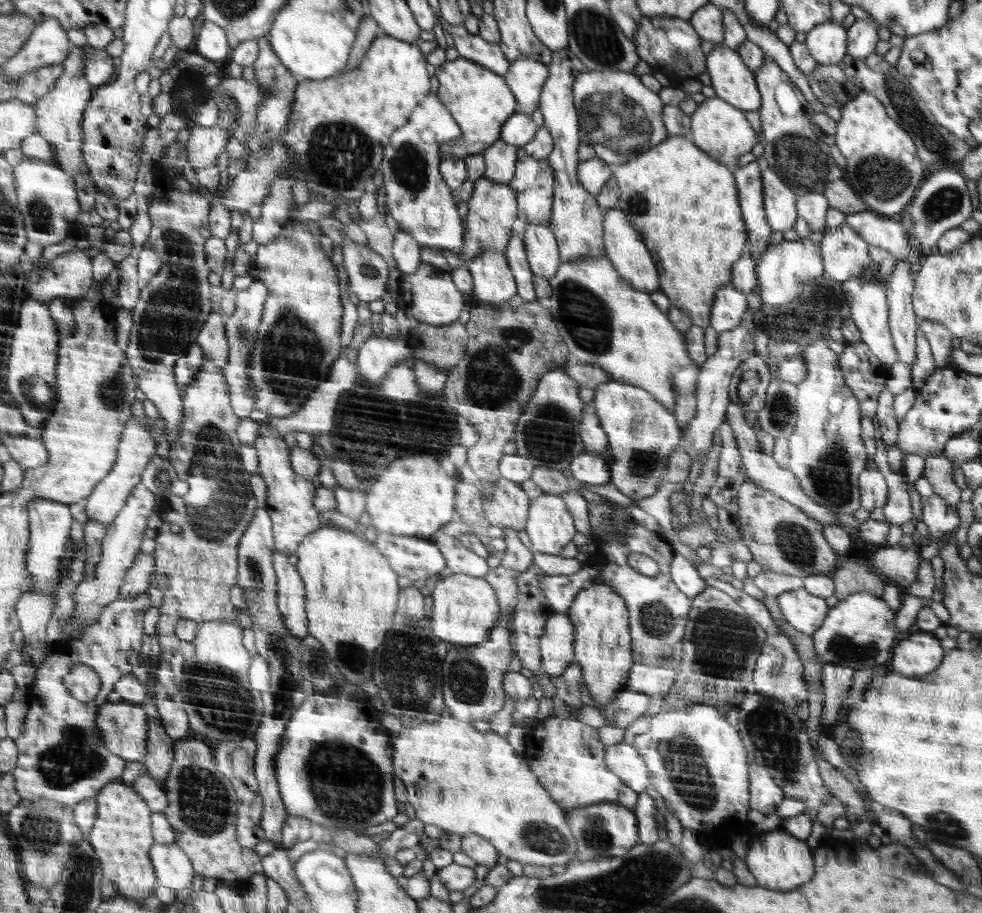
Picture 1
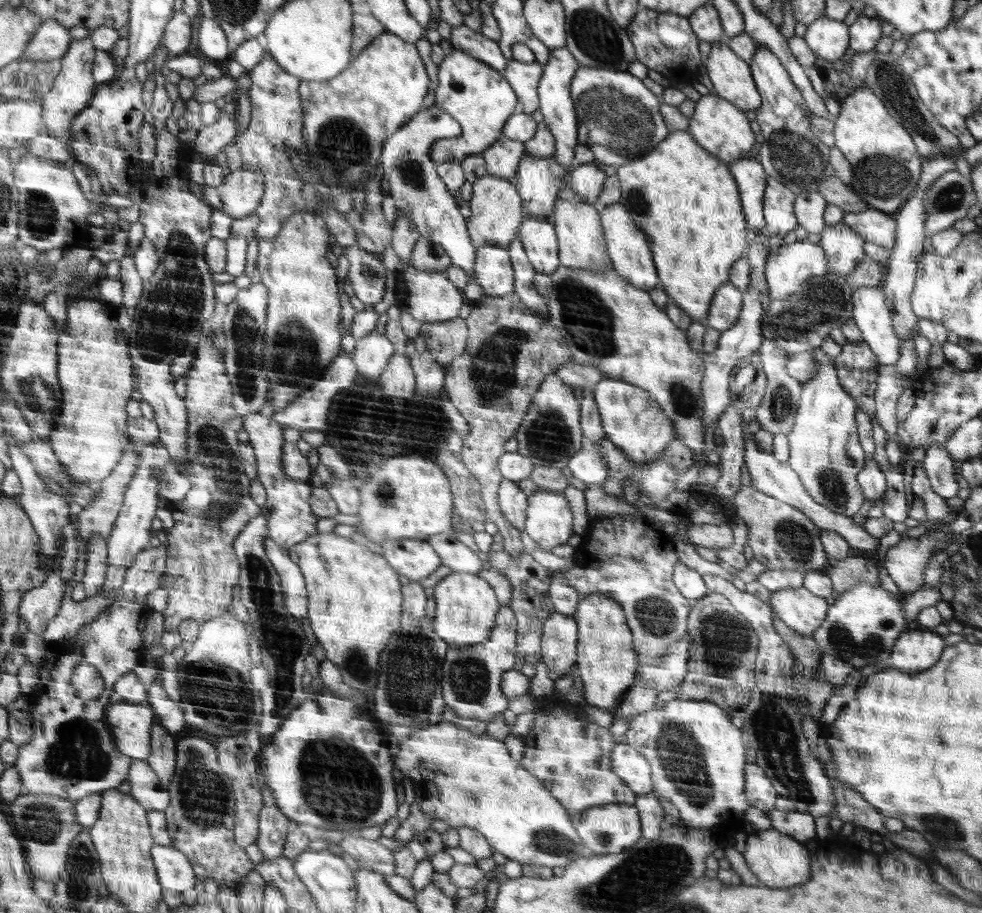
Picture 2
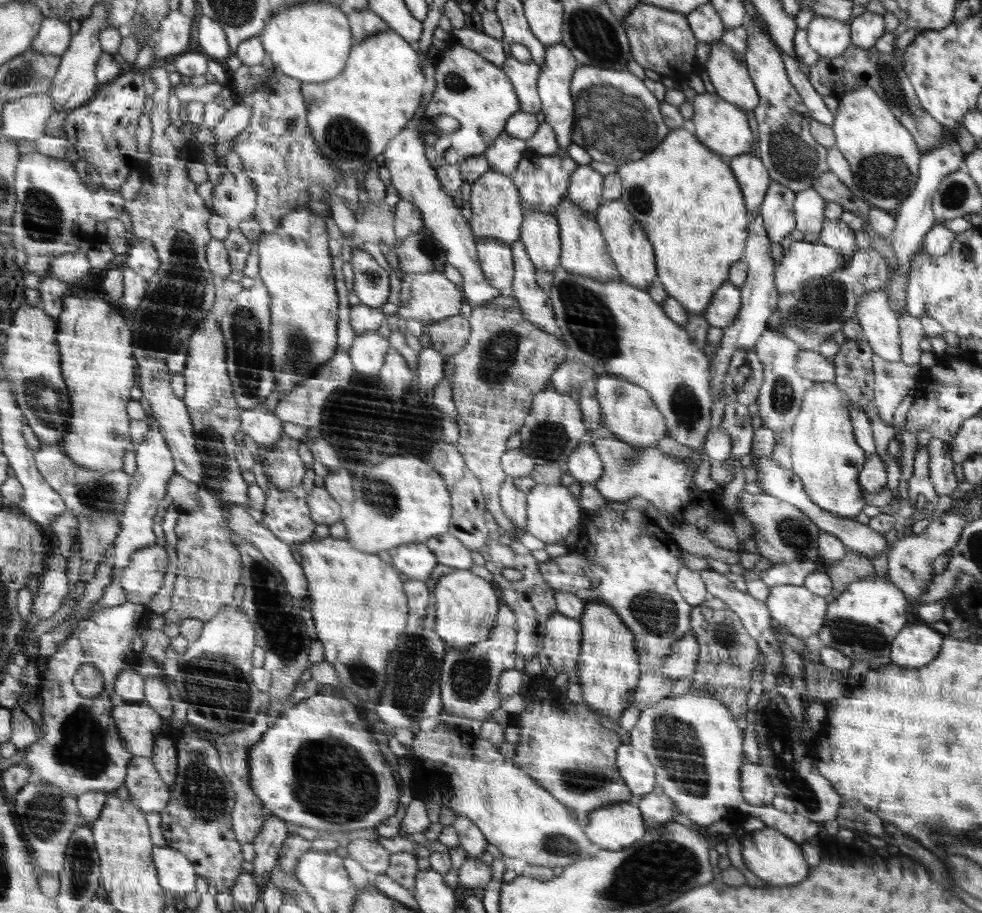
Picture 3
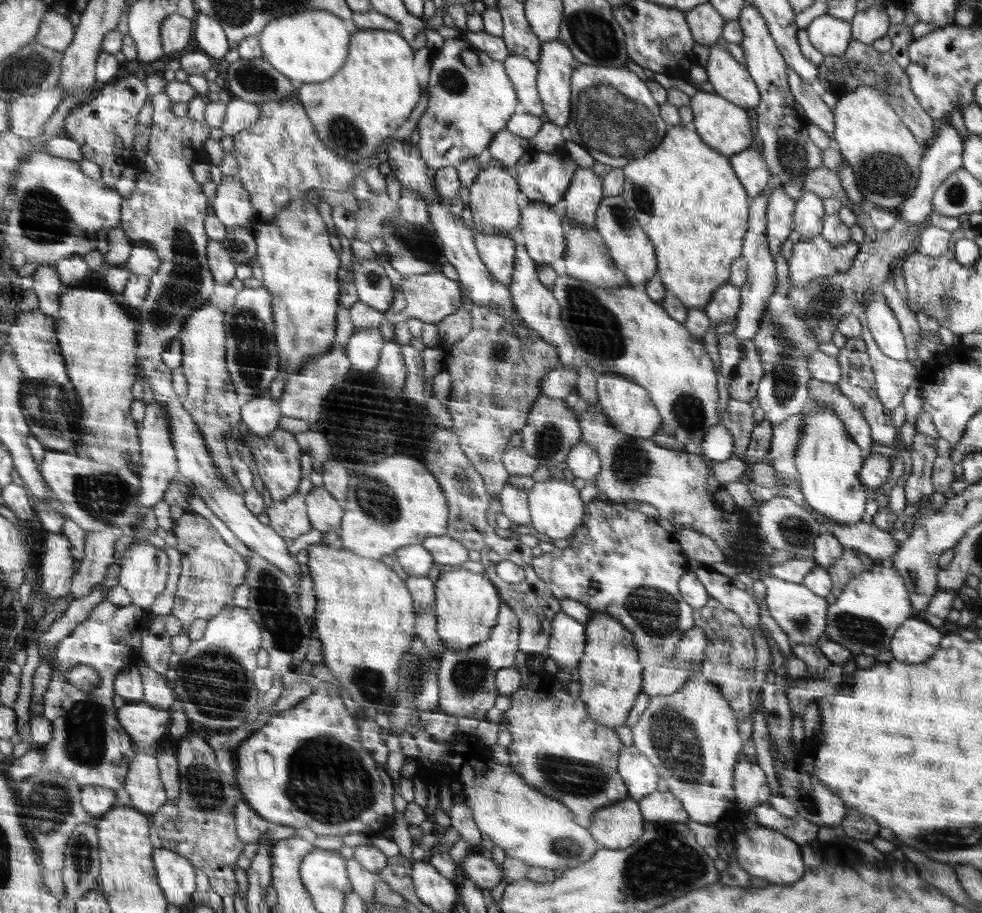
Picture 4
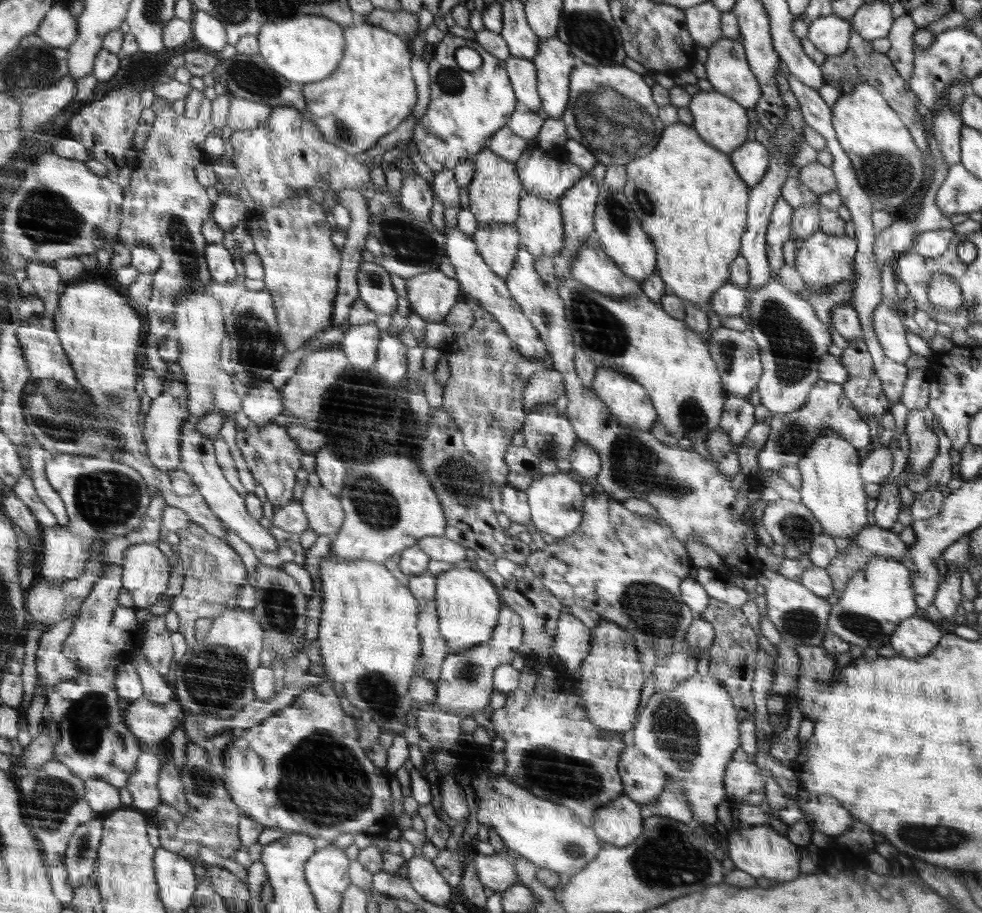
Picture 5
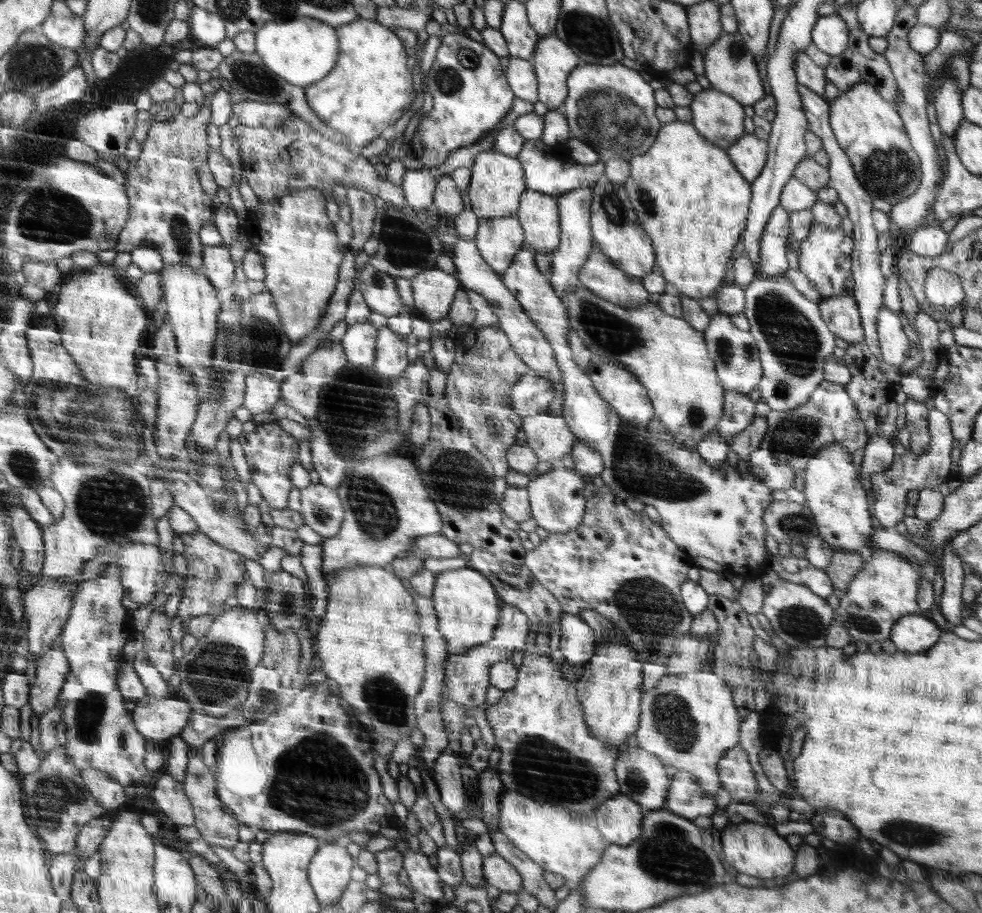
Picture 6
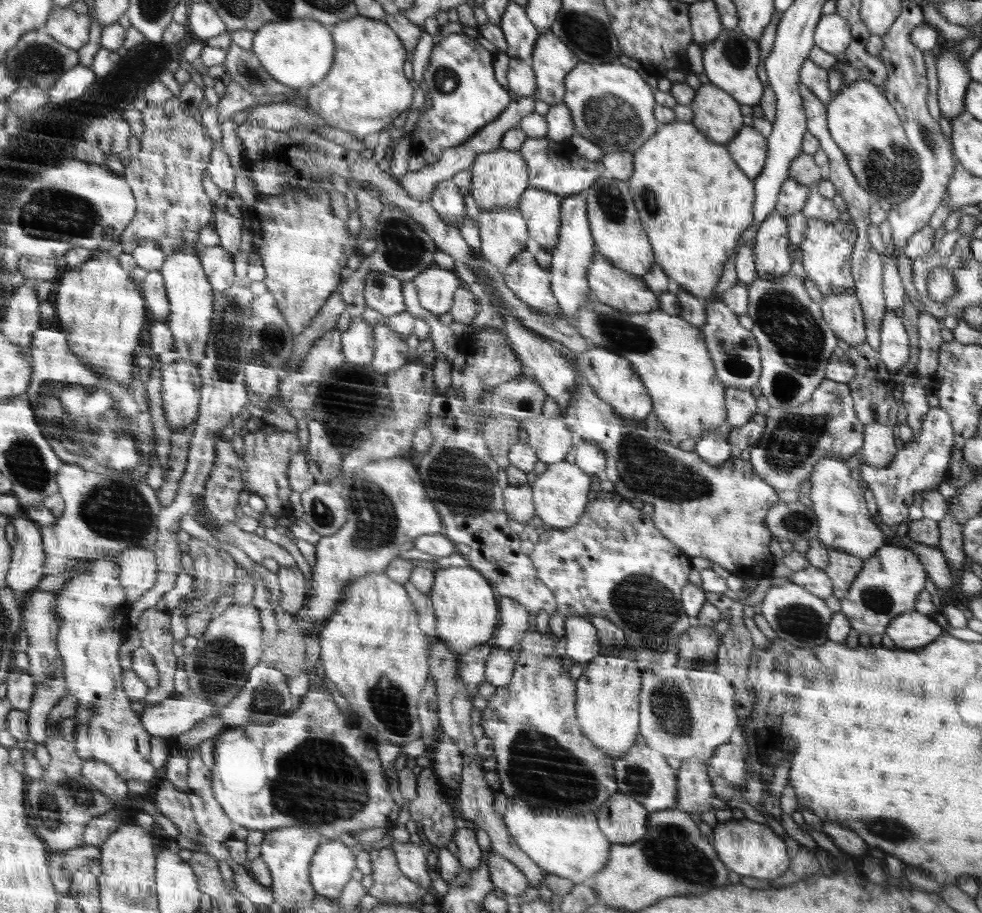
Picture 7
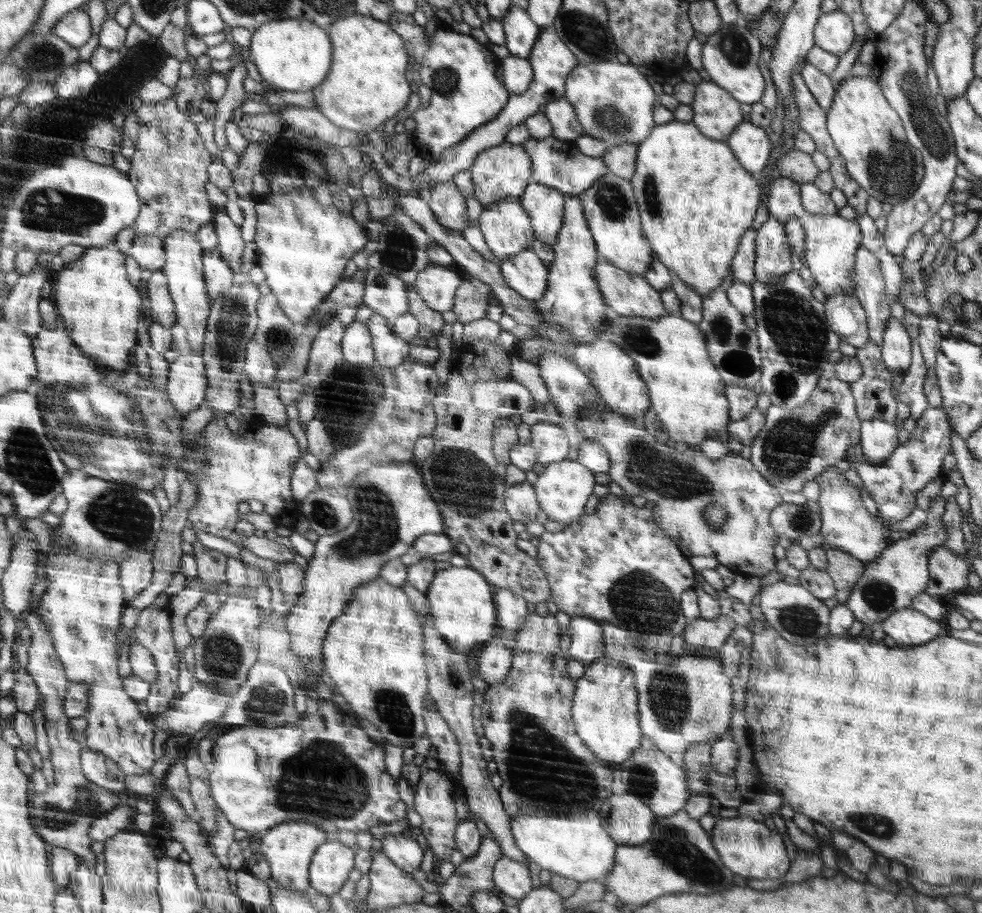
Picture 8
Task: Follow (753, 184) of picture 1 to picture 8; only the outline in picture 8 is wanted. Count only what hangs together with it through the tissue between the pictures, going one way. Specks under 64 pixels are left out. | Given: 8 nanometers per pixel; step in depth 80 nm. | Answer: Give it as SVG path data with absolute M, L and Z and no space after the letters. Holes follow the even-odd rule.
M749 120L738 124L736 130L726 140L733 149L738 162L747 171L758 174L768 164L771 157L771 143L762 127Z

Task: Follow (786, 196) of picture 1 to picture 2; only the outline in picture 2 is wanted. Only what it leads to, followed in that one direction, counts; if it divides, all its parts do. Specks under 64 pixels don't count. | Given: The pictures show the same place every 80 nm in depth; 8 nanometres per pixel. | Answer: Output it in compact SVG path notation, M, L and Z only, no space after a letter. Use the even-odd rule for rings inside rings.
M768 176L763 200L764 233L784 237L786 232L794 230L797 217L794 216L794 209L794 192Z

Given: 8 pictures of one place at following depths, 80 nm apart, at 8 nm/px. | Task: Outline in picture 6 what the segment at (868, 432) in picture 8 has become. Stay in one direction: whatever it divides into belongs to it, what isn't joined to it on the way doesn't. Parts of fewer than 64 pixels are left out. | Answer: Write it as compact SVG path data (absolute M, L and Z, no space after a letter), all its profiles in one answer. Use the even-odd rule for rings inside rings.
M872 435L869 439L864 447L862 463L862 476L866 479L870 478L871 474L888 470L896 457L890 438Z

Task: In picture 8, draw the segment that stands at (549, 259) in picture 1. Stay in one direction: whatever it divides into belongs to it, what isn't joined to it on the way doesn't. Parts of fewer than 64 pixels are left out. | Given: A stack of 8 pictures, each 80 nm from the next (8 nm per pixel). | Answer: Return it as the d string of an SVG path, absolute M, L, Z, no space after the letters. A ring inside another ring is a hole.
M534 183L525 188L519 198L532 220L535 238L546 244L555 245L561 232L564 196L562 191L548 185Z

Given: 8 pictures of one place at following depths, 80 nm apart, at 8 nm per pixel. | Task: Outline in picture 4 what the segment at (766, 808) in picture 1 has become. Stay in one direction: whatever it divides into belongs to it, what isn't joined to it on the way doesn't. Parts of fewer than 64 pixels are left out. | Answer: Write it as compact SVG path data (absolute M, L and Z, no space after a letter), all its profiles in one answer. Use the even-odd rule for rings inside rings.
M745 753L741 754L741 759L734 767L733 782L734 793L744 806L762 805L774 794L759 763L752 763Z

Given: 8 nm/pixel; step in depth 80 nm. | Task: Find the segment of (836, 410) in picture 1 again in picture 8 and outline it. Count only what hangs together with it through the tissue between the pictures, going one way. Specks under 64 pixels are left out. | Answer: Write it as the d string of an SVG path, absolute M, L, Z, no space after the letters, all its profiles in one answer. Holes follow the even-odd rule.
M825 468L825 471L816 480L820 484L820 498L817 499L821 507L821 535L824 536L824 545L832 545L852 556L862 560L865 564L876 560L885 552L890 544L890 534L882 526L883 522L876 520L876 515L868 514L862 508L860 492L851 482L846 482L844 472L836 468Z

